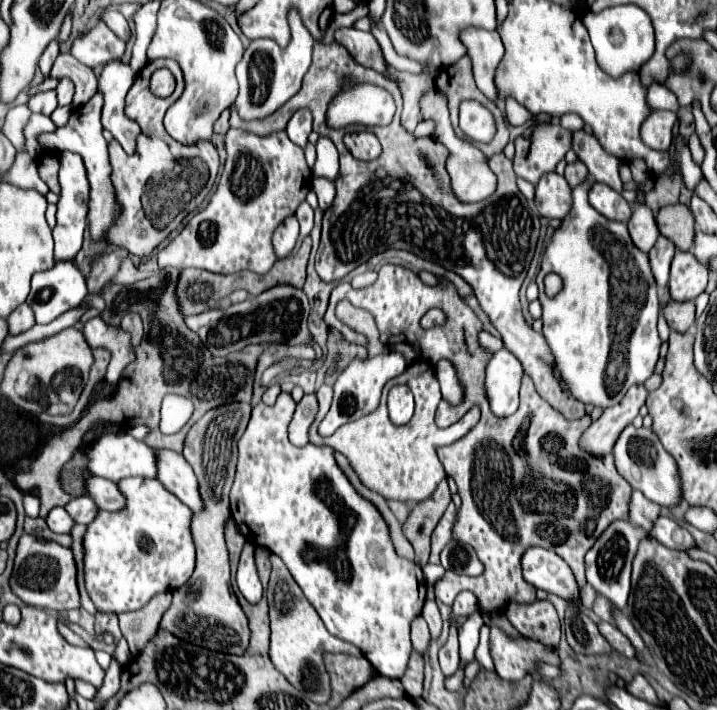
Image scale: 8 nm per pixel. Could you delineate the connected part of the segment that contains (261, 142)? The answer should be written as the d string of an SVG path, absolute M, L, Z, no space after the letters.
M229 128L229 132L225 134L225 150L227 150L227 160L215 194L211 196L209 204L201 212L197 212L187 222L187 226L157 254L161 270L201 268L215 274L235 274L241 270L265 274L275 264L277 256L271 246L273 230L281 224L281 220L295 214L297 206L305 200L307 192L311 190L311 170L305 162L303 148L293 144L287 132L283 130L267 136L257 136L241 128Z

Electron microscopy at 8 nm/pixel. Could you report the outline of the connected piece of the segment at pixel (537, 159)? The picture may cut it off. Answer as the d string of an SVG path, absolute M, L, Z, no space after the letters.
M549 120L535 122L531 130L529 148L523 152L521 146L517 146L519 152L515 152L513 170L517 176L537 184L543 174L555 172L557 162L565 158L567 150L571 150L573 132L561 124L551 124Z

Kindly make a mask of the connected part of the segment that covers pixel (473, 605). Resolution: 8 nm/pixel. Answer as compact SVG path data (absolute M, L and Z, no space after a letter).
M461 592L455 602L453 602L453 612L457 616L471 616L475 612L479 612L477 608L477 598L471 592Z

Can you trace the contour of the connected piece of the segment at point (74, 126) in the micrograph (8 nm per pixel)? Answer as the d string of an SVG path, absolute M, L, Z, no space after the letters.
M95 94L87 104L79 106L69 122L63 128L57 128L51 134L39 134L37 140L41 146L51 148L51 150L69 150L69 152L77 152L87 168L87 176L89 176L89 184L91 184L91 200L89 200L89 228L91 228L91 236L95 240L105 240L105 232L109 228L109 224L113 224L113 220L119 214L119 206L115 200L115 192L111 186L111 164L109 164L109 152L107 152L107 142L103 138L103 126L101 126L101 106L103 106L103 96Z

